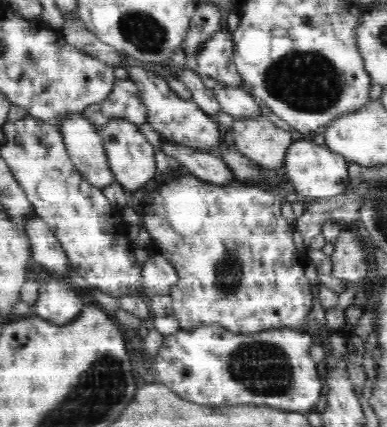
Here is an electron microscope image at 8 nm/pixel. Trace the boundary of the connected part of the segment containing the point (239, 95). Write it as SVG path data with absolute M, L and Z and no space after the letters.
M219 86L215 89L215 96L221 111L237 120L262 117L260 100L242 87Z

